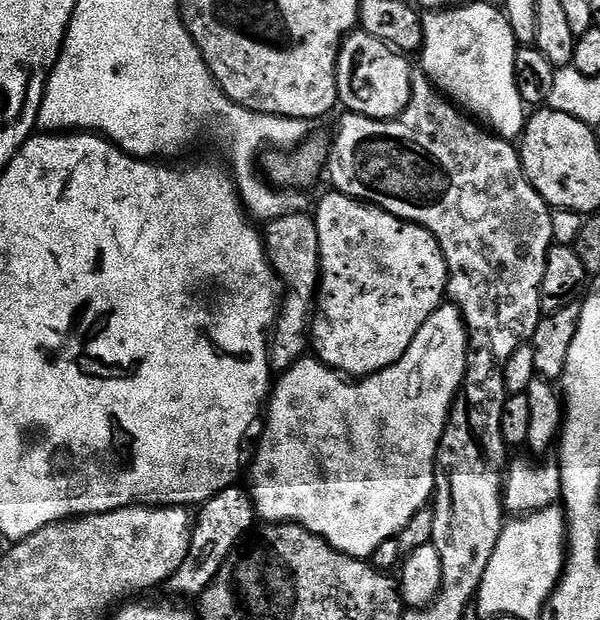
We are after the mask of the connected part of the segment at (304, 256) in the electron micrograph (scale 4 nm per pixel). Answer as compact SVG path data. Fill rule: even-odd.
M295 211L267 224L262 238L264 249L268 253L268 264L280 276L281 284L286 288L282 295L280 318L276 320L268 348L268 364L272 366L273 372L283 373L289 371L299 359L305 358L310 351L314 308L318 303L318 288L322 274L318 229L311 214Z

